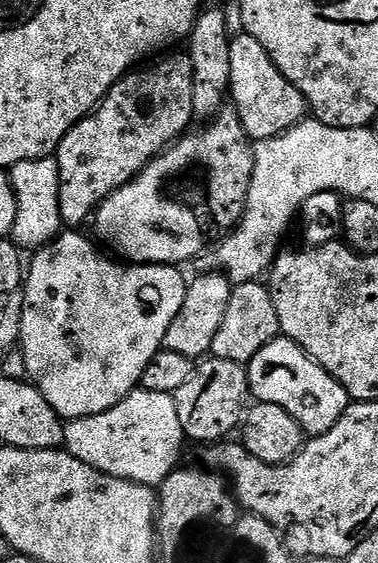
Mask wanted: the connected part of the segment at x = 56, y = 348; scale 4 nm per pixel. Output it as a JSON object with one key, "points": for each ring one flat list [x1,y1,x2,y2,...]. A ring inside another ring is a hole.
{"points":[[80,231,61,232,48,245,35,250,33,257,22,286,25,307,18,346,26,355,31,384,61,419,73,421,110,411,139,386,146,363,162,348,166,331,170,331,188,290,185,274,171,265,134,265,103,257]]}

